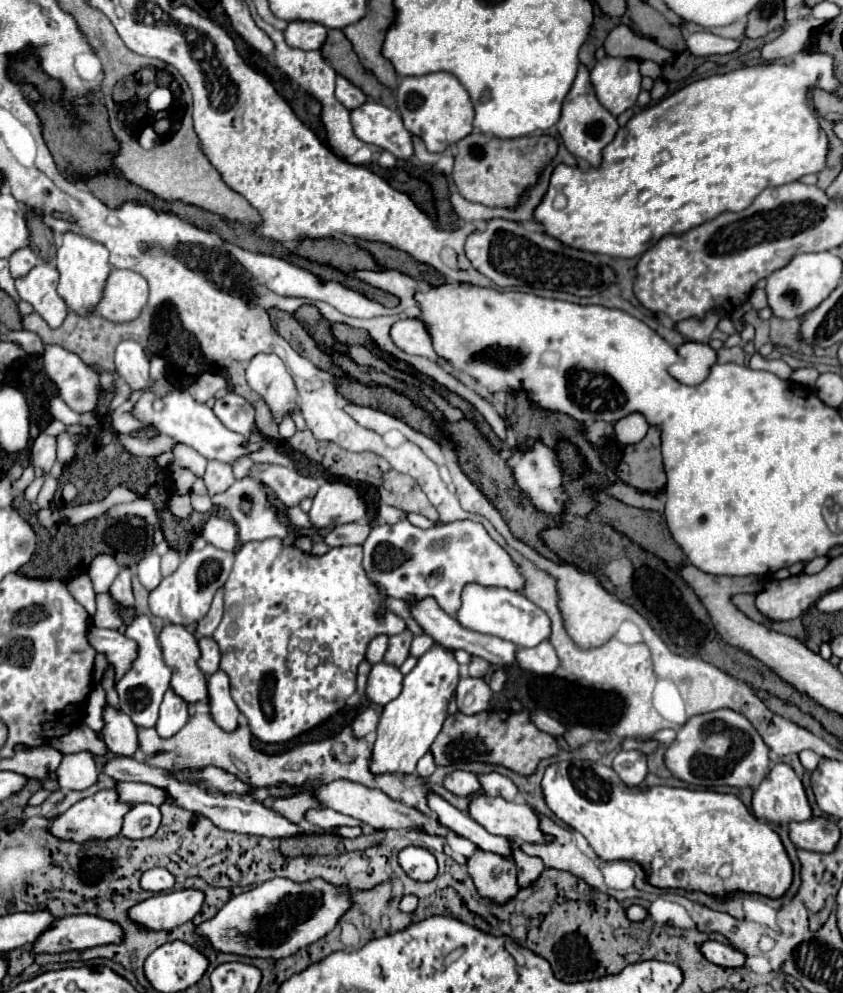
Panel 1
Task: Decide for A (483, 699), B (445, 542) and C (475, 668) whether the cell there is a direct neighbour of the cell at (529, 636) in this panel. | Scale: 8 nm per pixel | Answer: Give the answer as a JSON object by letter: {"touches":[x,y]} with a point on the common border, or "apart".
{"A":"apart","B":{"touches":[485,586]},"C":"apart"}

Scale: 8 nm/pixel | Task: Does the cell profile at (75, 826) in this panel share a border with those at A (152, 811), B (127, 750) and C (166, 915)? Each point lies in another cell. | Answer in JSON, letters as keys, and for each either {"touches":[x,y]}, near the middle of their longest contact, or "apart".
{"A":{"touches":[123,818]},"B":"apart","C":"apart"}

